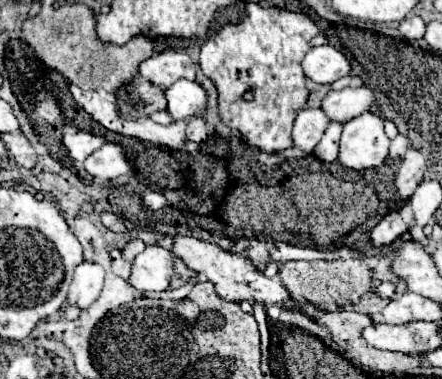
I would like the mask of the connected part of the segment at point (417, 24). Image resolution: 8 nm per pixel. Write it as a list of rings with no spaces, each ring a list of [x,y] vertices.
[[[412,15],[412,17],[408,17],[400,23],[400,33],[402,33],[402,37],[406,37],[410,41],[412,39],[422,39],[424,37],[424,27],[426,27],[426,23],[420,17]]]

